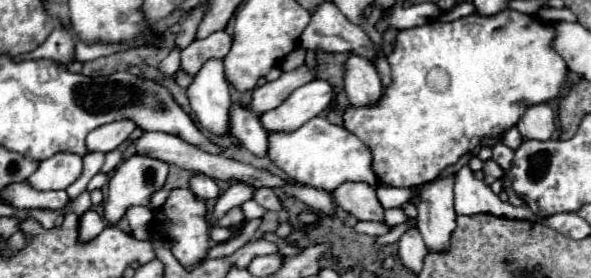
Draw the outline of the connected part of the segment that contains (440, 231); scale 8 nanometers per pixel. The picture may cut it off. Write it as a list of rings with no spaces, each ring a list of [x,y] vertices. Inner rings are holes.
[[[454,175],[438,177],[436,181],[424,185],[420,193],[414,197],[414,205],[418,207],[418,231],[430,253],[448,253],[450,237],[456,229],[456,213],[454,213]]]

